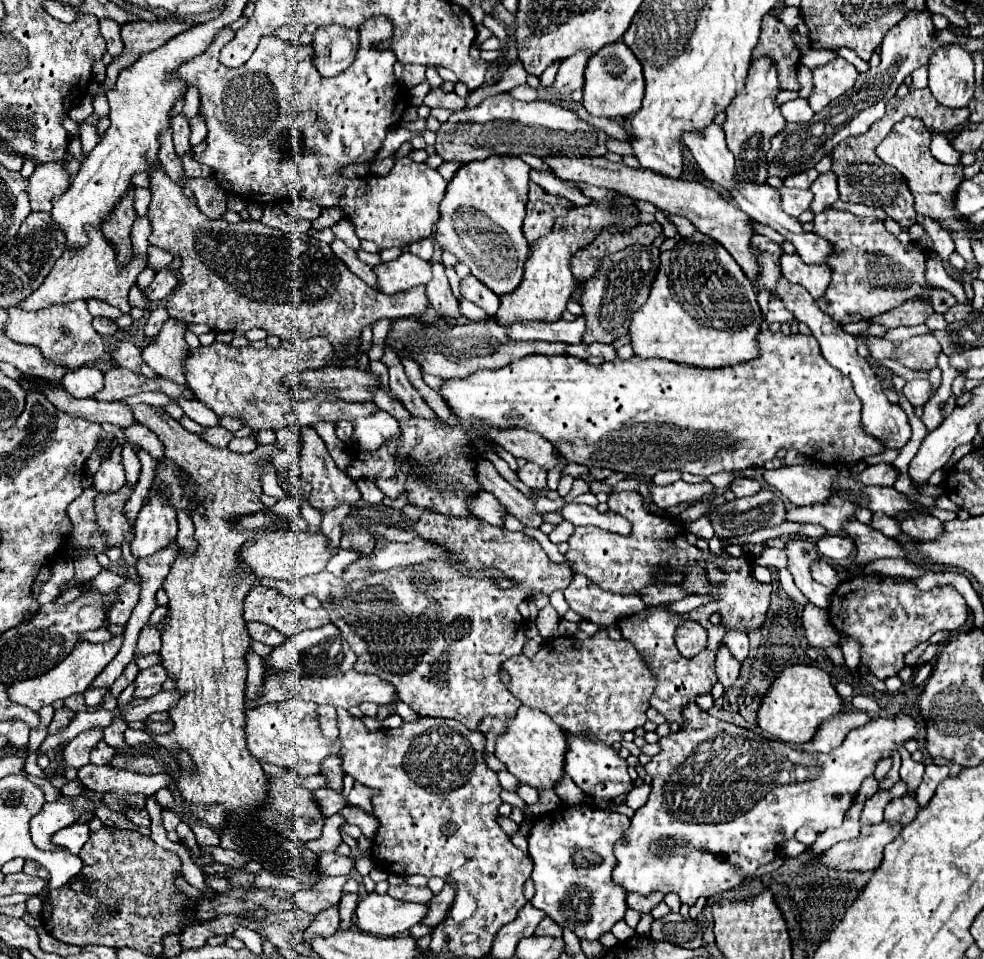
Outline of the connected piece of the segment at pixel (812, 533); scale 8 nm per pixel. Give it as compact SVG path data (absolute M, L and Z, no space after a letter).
M804 524L804 526L798 528L798 536L820 540L822 536L826 536L826 530L822 526L816 526L816 524Z

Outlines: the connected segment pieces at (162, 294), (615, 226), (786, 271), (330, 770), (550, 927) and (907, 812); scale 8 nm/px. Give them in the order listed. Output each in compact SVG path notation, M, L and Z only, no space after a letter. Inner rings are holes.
M160 270L160 272L154 276L152 284L144 288L144 294L146 294L146 298L148 298L150 302L158 302L158 300L162 300L162 298L168 298L176 286L178 286L176 276L174 276L172 272L168 272L168 270Z
M620 196L614 200L602 200L592 202L586 206L572 206L568 216L556 218L552 232L538 238L532 244L532 256L528 258L524 266L524 282L508 296L500 298L500 308L496 312L496 318L502 326L510 326L512 322L556 322L560 320L562 312L566 310L566 302L572 296L572 292L578 286L578 278L572 274L570 264L578 250L590 246L600 232L622 230L628 232L634 226L640 224L638 220L640 210L636 208L636 200L630 196Z
M798 254L782 256L782 274L794 282L804 286L814 300L818 300L830 282L830 268L826 264L806 264Z
M328 756L328 758L322 762L320 774L328 778L328 788L342 788L344 772L340 770L340 756Z
M546 916L546 918L536 926L534 936L562 936L562 928L560 928L556 922L552 922L552 918Z
M902 796L902 798L894 798L886 810L884 810L884 820L888 824L908 824L916 818L916 812L920 810L916 798L912 796Z

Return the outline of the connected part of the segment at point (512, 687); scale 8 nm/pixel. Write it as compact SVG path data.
M604 630L588 640L566 636L548 640L532 658L526 658L524 654L508 658L502 662L502 670L506 670L510 676L506 688L520 702L524 702L524 706L542 710L552 718L552 722L572 734L592 734L608 744L622 742L624 732L632 732L634 728L646 724L646 710L650 708L648 700L652 686L656 686L656 682L652 682L652 674L648 674L648 666L644 666L644 660L640 654L636 654L636 648L626 640L610 640Z

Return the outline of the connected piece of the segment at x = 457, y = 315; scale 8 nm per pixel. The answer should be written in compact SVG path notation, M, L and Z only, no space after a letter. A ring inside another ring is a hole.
M432 264L432 274L434 274L434 278L426 284L426 290L428 290L428 298L430 298L432 308L438 312L438 318L448 326L470 324L472 320L460 312L460 304L450 290L448 278L444 274L444 266Z

